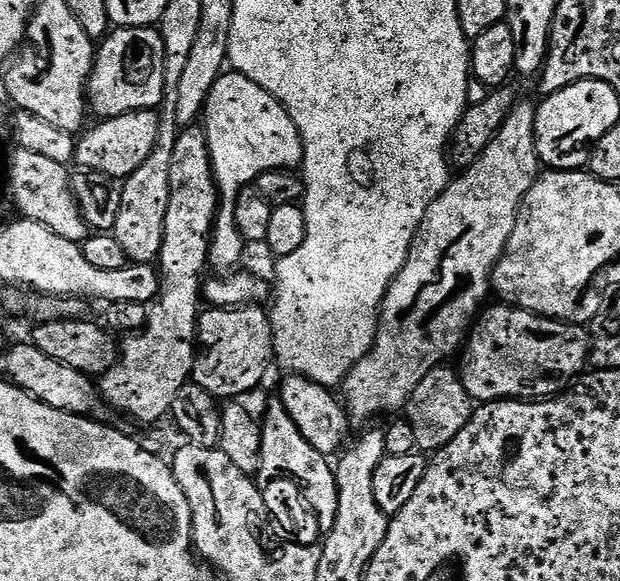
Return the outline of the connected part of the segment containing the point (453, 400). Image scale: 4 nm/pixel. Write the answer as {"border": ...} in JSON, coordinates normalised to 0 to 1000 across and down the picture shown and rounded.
{"border":[[[710,628],[685,647],[666,670],[663,685],[656,688],[653,719],[666,735],[671,766],[677,778],[700,780],[713,769],[721,769],[744,738],[760,723],[763,688],[750,670],[742,640],[727,628]]]}

